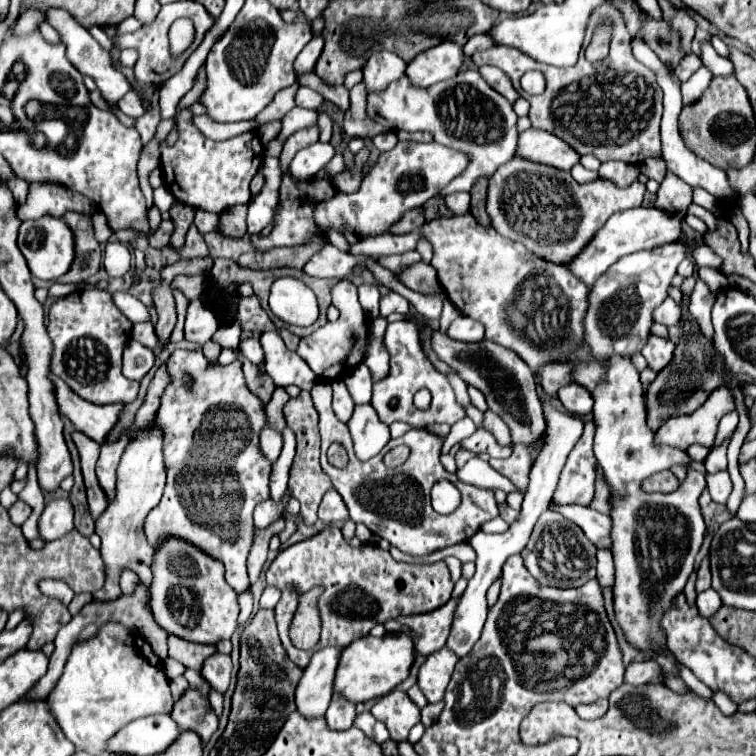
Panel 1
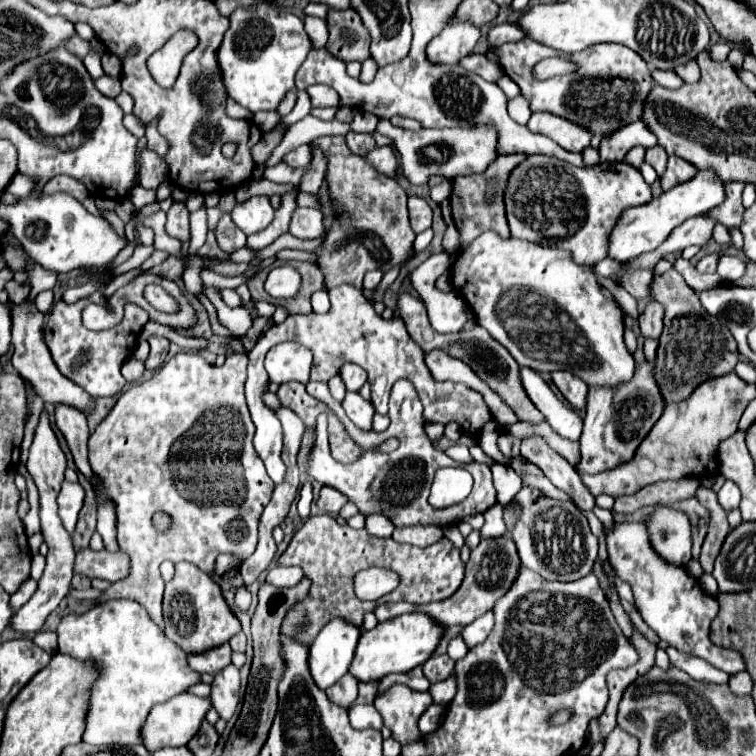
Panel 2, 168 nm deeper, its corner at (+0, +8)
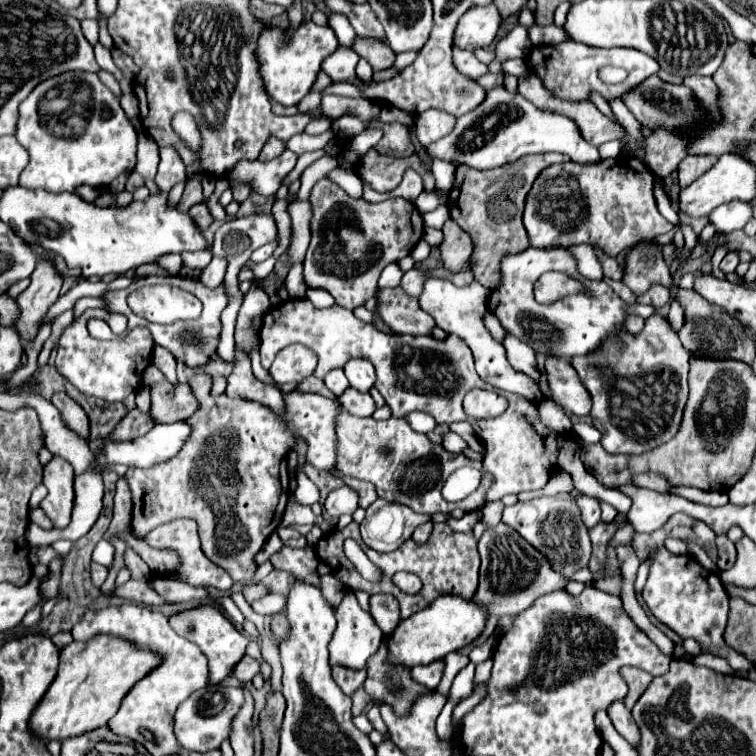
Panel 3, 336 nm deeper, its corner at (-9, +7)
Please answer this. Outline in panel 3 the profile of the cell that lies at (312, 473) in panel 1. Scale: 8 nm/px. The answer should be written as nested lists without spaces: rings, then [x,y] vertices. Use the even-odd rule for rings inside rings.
[[[310,375],[310,377],[306,377],[302,383],[300,383],[300,387],[298,387],[298,391],[308,391],[308,393],[326,393],[324,389],[328,389],[326,385],[324,385],[324,381],[322,379],[316,379],[314,375]]]

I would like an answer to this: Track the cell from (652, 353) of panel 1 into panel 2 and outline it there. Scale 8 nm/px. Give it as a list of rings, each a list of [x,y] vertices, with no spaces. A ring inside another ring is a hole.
[[[653,300],[645,306],[643,314],[639,316],[639,328],[641,328],[643,338],[659,340],[663,332],[663,306],[659,302]]]

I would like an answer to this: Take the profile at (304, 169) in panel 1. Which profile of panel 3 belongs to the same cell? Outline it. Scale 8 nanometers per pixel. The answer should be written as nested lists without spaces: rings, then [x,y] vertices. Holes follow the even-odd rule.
[[[290,149],[268,163],[262,163],[258,159],[240,159],[240,163],[232,167],[232,175],[228,175],[228,181],[244,183],[252,189],[252,193],[258,193],[262,197],[274,197],[284,177],[294,169],[296,159],[298,157]]]

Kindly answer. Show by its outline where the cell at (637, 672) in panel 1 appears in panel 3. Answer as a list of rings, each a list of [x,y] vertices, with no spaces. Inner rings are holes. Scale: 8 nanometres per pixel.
[[[712,653],[696,655],[696,657],[692,657],[692,661],[694,661],[696,665],[706,665],[706,667],[710,667],[712,671],[716,669],[718,673],[724,673],[724,675],[732,675],[732,673],[734,673],[732,667],[728,665],[728,661],[726,661],[724,657],[718,657],[718,655],[712,655]]]

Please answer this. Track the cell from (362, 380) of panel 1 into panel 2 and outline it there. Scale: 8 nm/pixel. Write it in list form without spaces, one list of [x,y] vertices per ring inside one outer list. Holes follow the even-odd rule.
[[[345,364],[345,366],[341,368],[341,378],[343,378],[347,390],[361,390],[361,386],[363,386],[365,380],[367,380],[367,372],[365,372],[361,366]]]

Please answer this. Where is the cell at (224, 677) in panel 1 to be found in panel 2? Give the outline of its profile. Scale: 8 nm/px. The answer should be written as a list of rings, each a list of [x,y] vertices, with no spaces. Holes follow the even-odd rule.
[[[233,664],[215,674],[209,698],[223,720],[229,720],[233,716],[239,704],[239,670]]]

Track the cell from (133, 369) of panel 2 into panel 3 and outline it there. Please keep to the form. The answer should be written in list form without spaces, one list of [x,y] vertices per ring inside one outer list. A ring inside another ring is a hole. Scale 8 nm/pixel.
[[[144,385],[144,389],[136,393],[136,407],[140,411],[150,411],[150,387]]]

